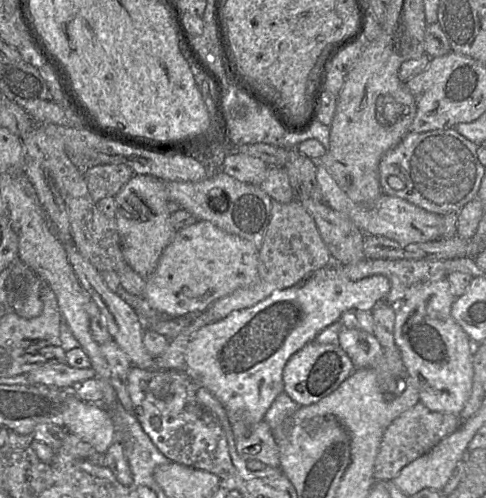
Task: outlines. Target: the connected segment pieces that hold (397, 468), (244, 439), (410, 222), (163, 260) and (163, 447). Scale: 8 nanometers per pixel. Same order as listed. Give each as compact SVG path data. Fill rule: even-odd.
M419 401L399 415L385 430L374 464L376 482L395 479L405 466L428 453L461 424L462 420L458 415L431 411Z
M264 420L251 426L235 423L232 432L236 450L245 461L258 460L271 468L280 467L278 445Z
M316 164L316 180L324 202L335 211L347 216L364 234L388 237L402 244L435 241L442 235L442 215L427 212L402 198L386 194L382 194L372 208L364 208L346 195L321 164Z
M197 221L195 224L177 230L172 241L163 250L157 267L146 279L143 298L163 318L203 312L216 300L253 283L258 276L259 249L249 240L227 233L211 222Z
M131 367L127 377L127 390L133 403L133 413L144 432L157 449L170 461L201 469L226 479L235 473L228 450L225 431L215 417L199 405L196 398L198 385L186 370L141 369Z

